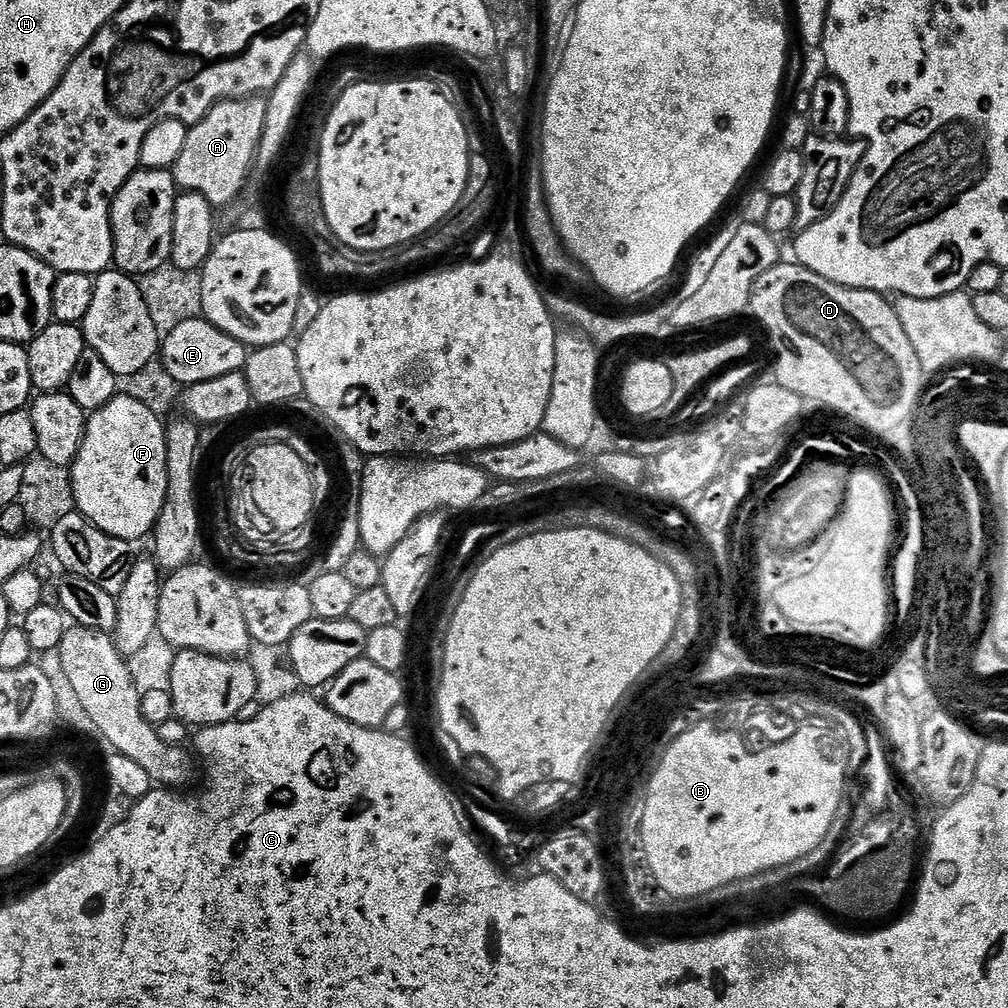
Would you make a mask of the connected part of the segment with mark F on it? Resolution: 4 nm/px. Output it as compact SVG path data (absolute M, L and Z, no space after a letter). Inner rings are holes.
M117 394L88 416L82 446L71 466L70 475L77 512L85 516L94 526L98 526L98 530L114 538L139 542L147 532L149 535L155 529L168 493L165 421L136 398Z

